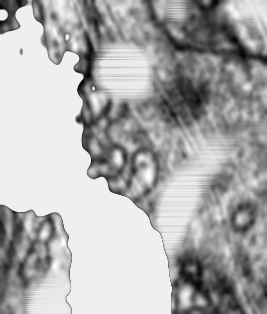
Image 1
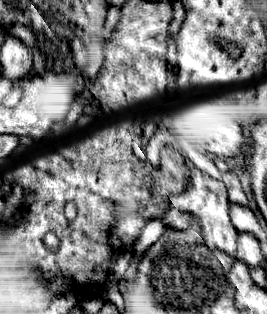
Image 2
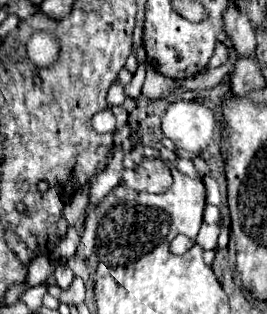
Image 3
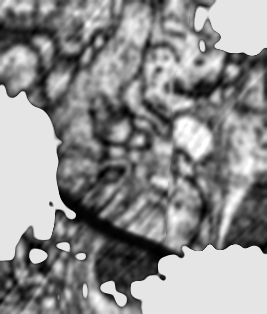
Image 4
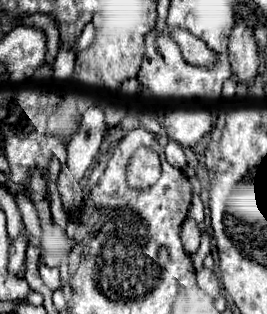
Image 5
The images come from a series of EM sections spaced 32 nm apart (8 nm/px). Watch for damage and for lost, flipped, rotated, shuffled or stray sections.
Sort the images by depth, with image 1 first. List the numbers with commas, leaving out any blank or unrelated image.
1, 2, 3, 4, 5

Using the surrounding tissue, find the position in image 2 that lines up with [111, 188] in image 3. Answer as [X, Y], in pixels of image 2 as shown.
[160, 231]

